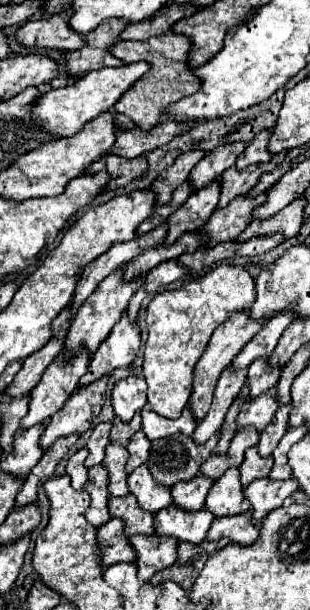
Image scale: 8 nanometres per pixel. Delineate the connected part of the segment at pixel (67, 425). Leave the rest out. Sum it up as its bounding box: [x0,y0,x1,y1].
[41,377,109,451]

